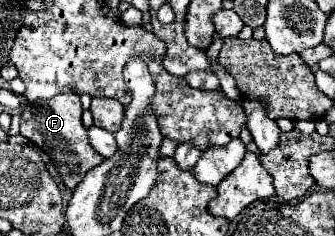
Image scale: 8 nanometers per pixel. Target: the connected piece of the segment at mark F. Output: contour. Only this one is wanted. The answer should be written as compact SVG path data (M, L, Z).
M74 90L56 94L54 98L42 100L34 104L32 108L24 108L22 112L22 122L20 122L20 134L26 136L30 142L40 146L50 160L56 164L64 186L74 190L76 184L84 178L84 174L102 162L102 156L90 146L88 142L88 132L82 126L82 104L80 104L80 94Z

